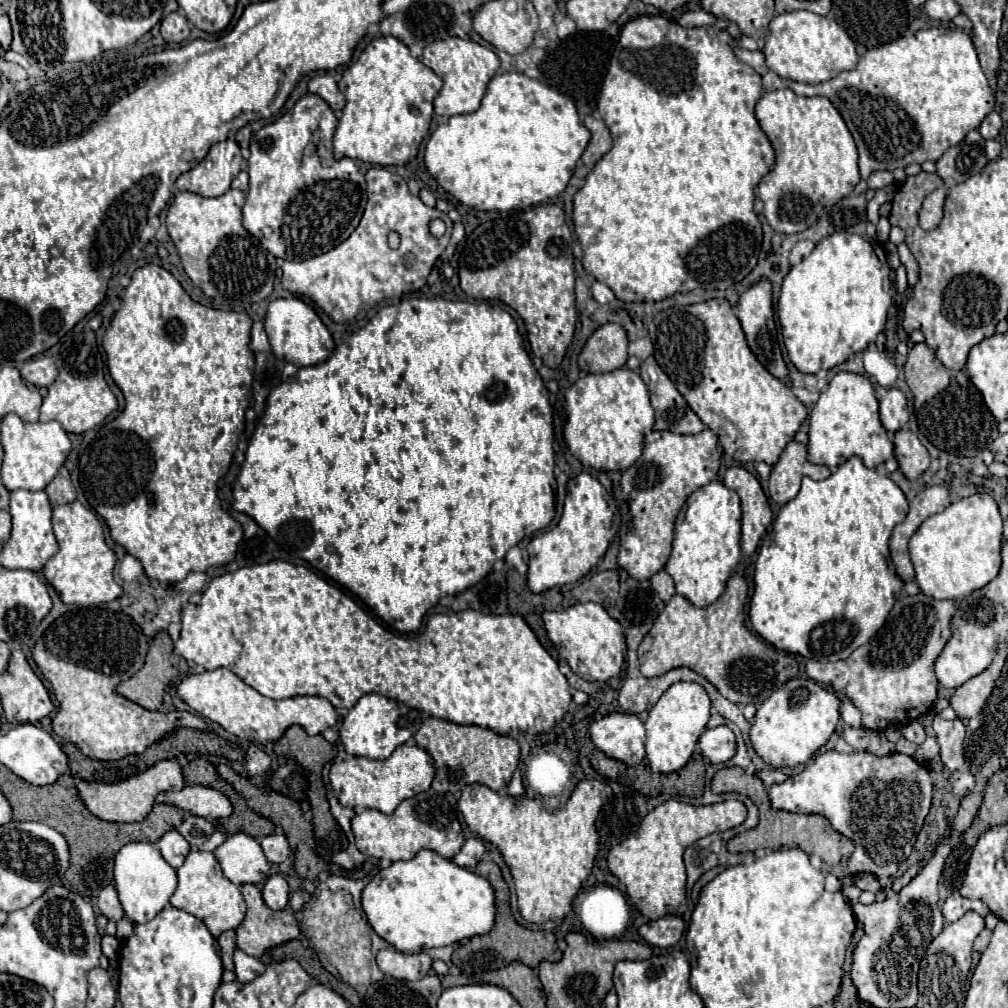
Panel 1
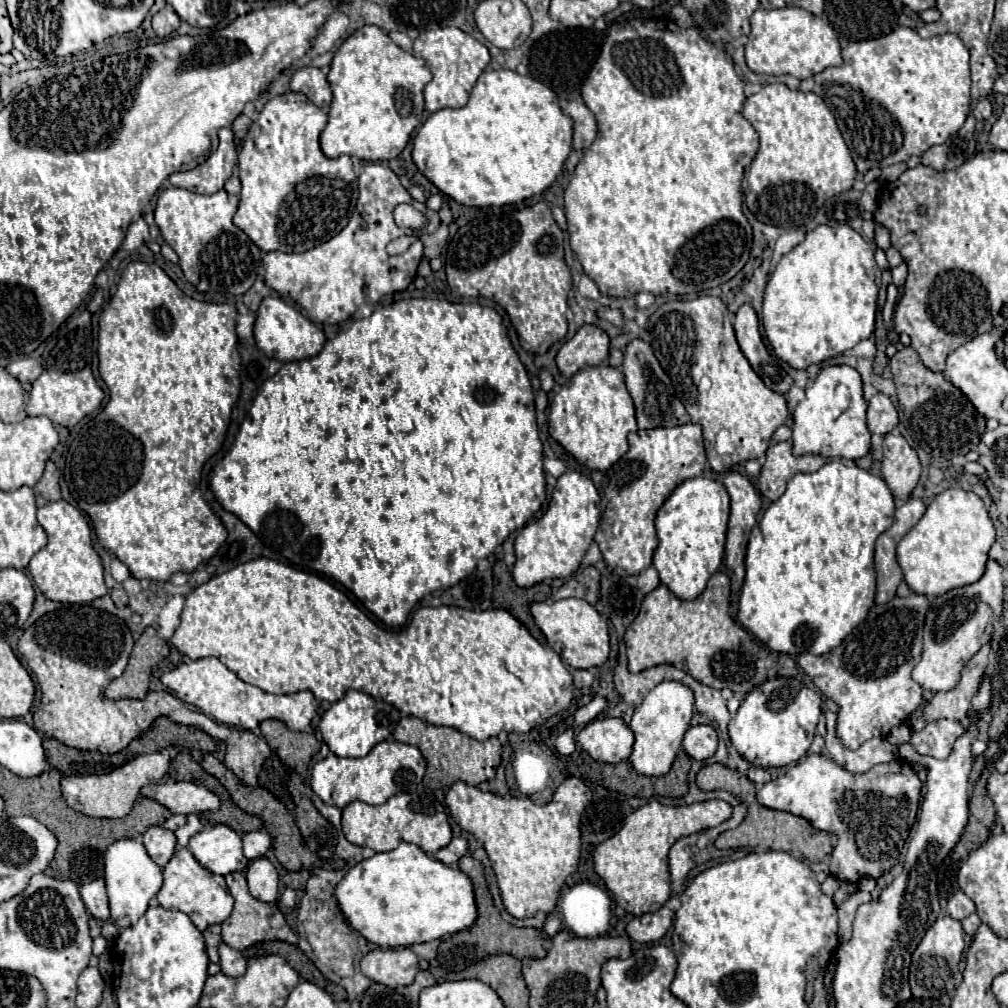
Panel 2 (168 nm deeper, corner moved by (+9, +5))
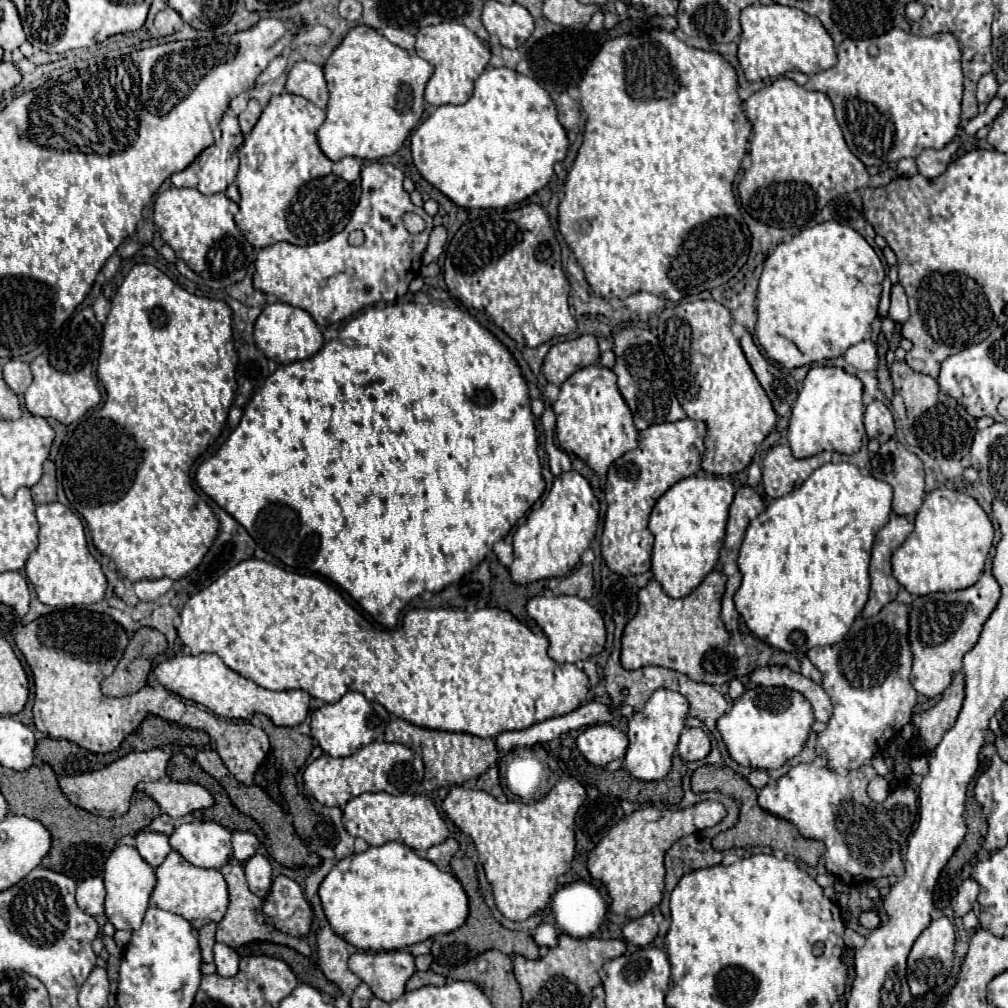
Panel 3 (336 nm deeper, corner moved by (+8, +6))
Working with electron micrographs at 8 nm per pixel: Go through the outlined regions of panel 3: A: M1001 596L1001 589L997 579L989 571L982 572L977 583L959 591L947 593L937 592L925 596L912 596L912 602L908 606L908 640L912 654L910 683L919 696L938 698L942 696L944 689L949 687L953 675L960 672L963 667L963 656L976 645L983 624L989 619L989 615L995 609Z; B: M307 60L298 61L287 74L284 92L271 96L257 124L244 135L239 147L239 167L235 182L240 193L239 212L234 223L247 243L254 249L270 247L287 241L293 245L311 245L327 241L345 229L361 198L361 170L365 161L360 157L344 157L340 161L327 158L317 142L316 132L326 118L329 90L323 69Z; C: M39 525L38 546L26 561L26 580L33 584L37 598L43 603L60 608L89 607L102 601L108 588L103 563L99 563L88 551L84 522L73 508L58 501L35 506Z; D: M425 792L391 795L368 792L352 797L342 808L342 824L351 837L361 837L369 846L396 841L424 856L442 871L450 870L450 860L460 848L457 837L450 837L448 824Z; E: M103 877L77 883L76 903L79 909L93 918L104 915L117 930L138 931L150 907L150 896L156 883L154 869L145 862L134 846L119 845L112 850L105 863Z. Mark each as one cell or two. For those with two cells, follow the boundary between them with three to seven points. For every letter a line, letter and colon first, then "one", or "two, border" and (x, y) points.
A: one
B: two, border (284, 91), (304, 96), (325, 110)
C: one
D: two, border (449, 837), (431, 846), (424, 855)
E: two, border (103, 877), (105, 892), (103, 914)

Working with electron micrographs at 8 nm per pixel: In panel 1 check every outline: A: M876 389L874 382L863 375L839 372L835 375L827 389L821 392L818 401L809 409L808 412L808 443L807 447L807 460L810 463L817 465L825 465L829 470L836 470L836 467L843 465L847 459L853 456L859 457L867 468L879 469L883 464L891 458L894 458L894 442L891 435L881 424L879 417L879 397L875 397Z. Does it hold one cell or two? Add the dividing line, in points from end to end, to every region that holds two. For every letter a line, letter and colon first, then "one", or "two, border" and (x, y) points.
A: one

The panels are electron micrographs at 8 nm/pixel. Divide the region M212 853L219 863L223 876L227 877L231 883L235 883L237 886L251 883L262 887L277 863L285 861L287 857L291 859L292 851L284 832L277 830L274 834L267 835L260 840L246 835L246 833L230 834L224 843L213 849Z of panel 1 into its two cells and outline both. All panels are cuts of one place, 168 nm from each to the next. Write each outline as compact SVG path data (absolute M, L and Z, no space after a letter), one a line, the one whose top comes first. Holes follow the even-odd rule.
M277 830L274 834L260 838L259 844L267 861L274 866L277 866L277 863L281 863L281 861L285 861L287 857L291 859L292 851L287 842L287 837L282 831Z
M246 833L228 835L212 853L223 876L237 886L251 883L262 887L274 869L264 856L263 849L260 849L259 840Z

